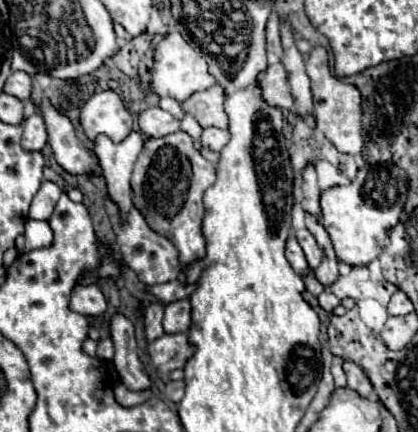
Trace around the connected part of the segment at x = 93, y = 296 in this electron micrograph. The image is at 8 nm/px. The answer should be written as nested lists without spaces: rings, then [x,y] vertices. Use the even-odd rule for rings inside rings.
[[[76,284],[72,298],[70,298],[70,308],[78,314],[98,318],[106,310],[106,300],[104,300],[104,296],[96,284],[90,284],[90,286],[78,286]]]

